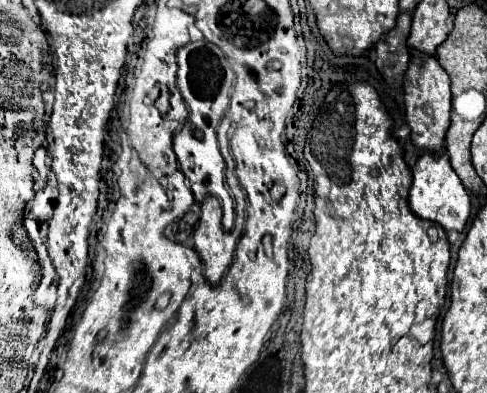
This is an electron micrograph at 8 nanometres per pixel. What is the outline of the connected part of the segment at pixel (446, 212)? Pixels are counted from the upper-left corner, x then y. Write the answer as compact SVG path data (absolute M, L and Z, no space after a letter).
M423 155L413 167L413 185L409 191L409 209L415 211L419 219L433 221L449 231L463 231L471 213L471 203L465 187L461 187L459 177L455 175L447 155Z

